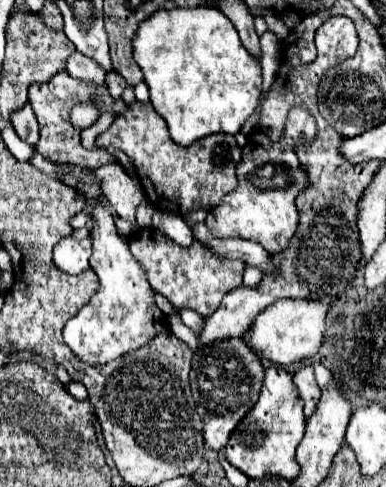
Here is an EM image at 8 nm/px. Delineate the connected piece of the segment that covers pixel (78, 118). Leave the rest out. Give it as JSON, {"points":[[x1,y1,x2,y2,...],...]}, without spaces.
{"points":[[78,104,72,110,72,124,76,128,88,128,98,120,98,112,94,108,94,104]]}

